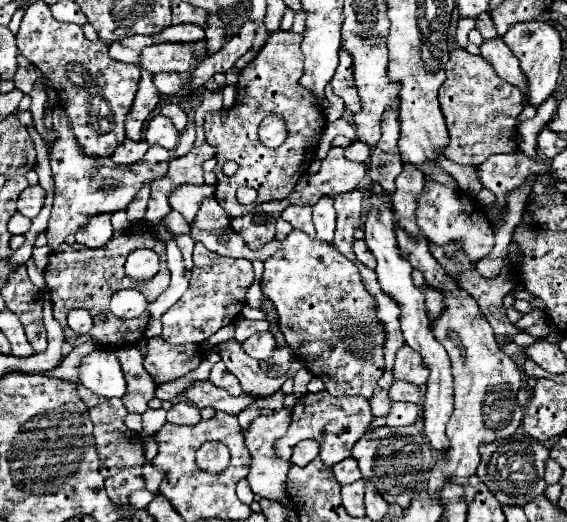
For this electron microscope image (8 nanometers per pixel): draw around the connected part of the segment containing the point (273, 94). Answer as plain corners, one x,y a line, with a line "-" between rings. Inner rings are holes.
272,31
254,61
250,61
240,71
234,107
228,111
212,113
204,121
206,141
218,153
218,163
214,169
218,185
214,197
230,217
240,217
248,211
246,205
240,205
236,201
236,189
242,185
254,187
258,191
256,205
288,197
294,191
298,179
308,171
310,161
316,153
316,145
324,133
326,117
322,115
322,109
316,105
316,101
312,101
312,93
308,93
308,89
300,85
304,63
300,41
302,35
296,35
292,31
-
268,115
280,115
286,121
288,137
278,149
268,149
258,139
258,125
-
226,161
236,161
240,165
240,169
232,177
222,173
222,165

